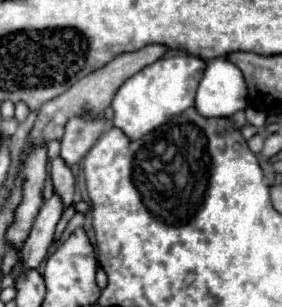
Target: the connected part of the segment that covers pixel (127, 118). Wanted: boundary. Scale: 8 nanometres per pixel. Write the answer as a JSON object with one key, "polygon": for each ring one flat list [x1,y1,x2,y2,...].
{"polygon":[[165,55,159,61,147,65,137,75,129,77,115,93,111,107,115,111,113,125,121,129,131,141,141,139,159,125,185,113,195,105,195,91,203,77,205,61,193,55]]}

